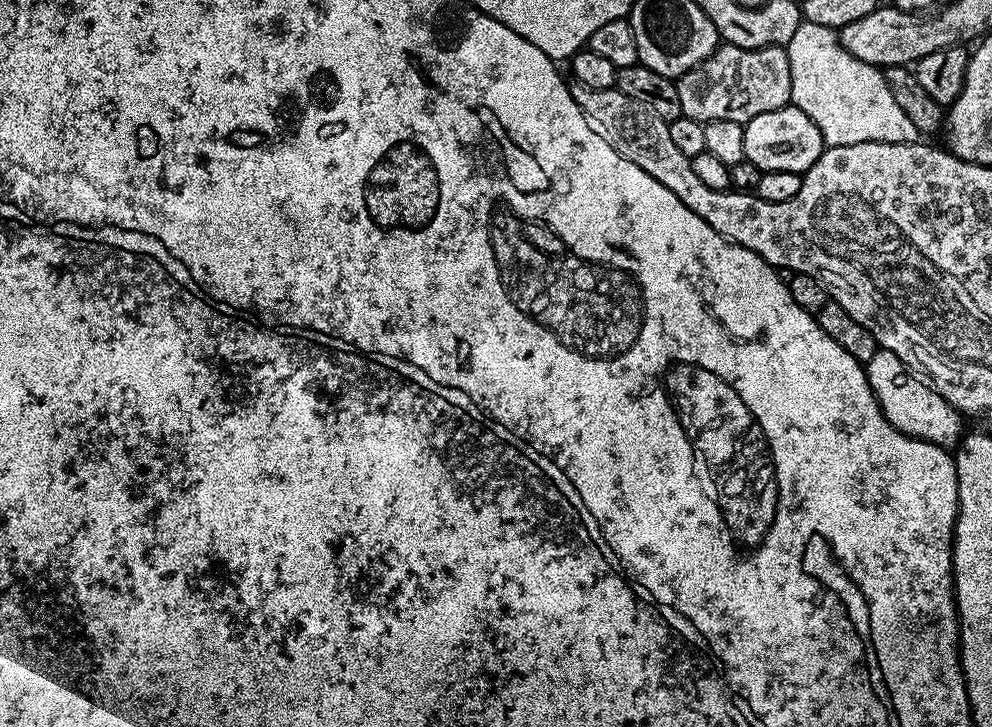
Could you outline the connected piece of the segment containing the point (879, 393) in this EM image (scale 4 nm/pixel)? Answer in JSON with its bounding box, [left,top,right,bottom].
[866,348,966,450]

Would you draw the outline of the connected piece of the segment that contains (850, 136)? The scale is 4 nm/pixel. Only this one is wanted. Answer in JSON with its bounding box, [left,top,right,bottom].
[785,21,921,147]

